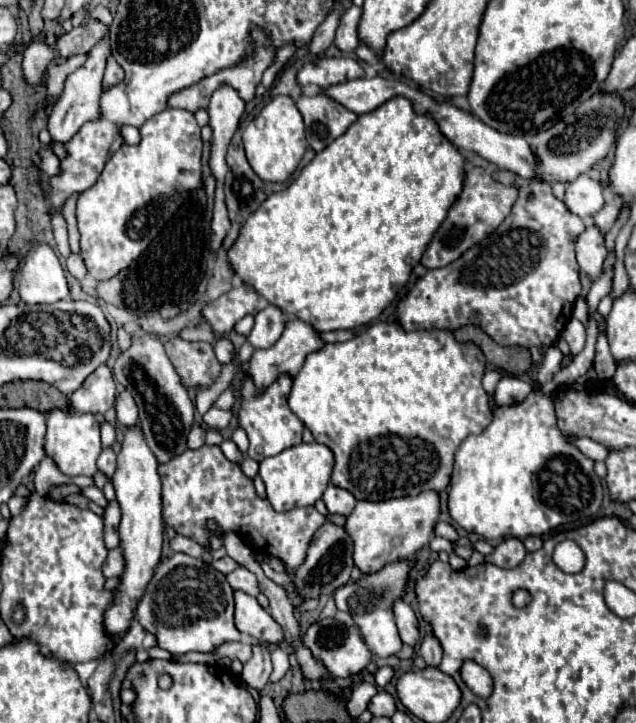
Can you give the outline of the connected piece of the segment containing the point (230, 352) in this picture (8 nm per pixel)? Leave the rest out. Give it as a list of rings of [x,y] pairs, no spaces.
[[[219,339],[219,341],[215,343],[215,355],[217,355],[217,359],[219,359],[219,363],[221,363],[221,365],[231,363],[231,361],[233,361],[233,357],[235,357],[233,343],[231,343],[229,339]]]

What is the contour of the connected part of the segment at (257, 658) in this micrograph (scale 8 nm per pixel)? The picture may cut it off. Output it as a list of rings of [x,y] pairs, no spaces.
[[[253,643],[253,659],[249,659],[249,663],[243,665],[241,679],[245,681],[247,687],[261,693],[263,687],[267,685],[267,681],[269,681],[269,675],[271,675],[269,651],[263,645]]]

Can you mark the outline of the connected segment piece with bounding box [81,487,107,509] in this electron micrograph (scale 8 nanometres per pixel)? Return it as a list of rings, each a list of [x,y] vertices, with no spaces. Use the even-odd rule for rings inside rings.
[[[83,487],[81,489],[81,495],[85,495],[87,499],[91,499],[91,501],[95,501],[99,507],[107,507],[107,499],[105,499],[105,495],[103,495],[103,491],[101,489],[97,489],[97,487]]]

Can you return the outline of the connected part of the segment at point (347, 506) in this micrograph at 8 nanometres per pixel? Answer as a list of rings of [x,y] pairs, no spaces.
[[[329,485],[323,493],[323,501],[329,509],[329,513],[339,513],[339,515],[349,515],[349,511],[353,511],[355,507],[355,499],[353,495],[349,495],[349,491],[341,489],[341,487],[333,487]]]

